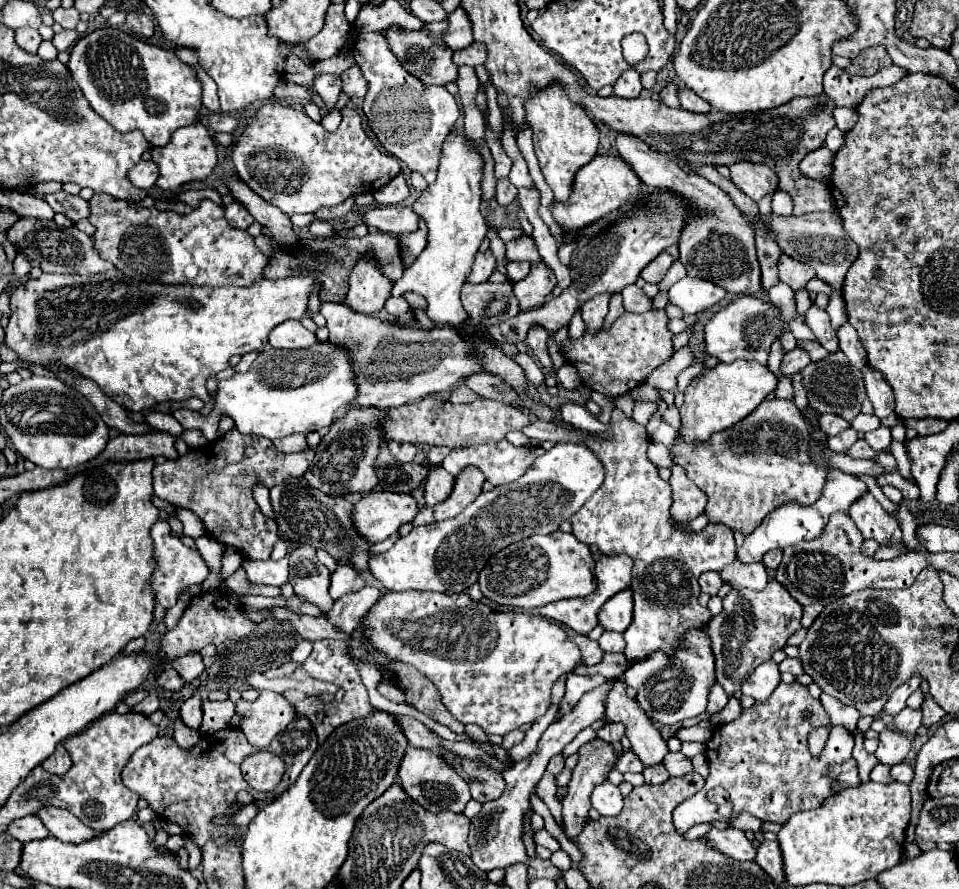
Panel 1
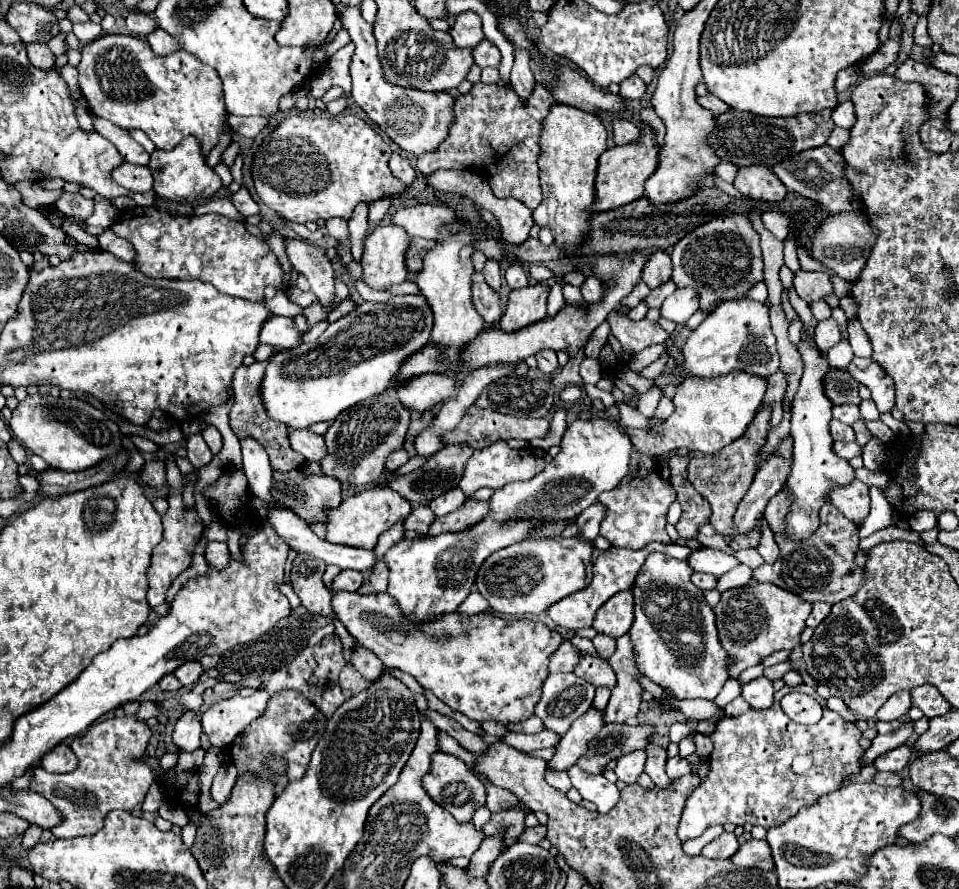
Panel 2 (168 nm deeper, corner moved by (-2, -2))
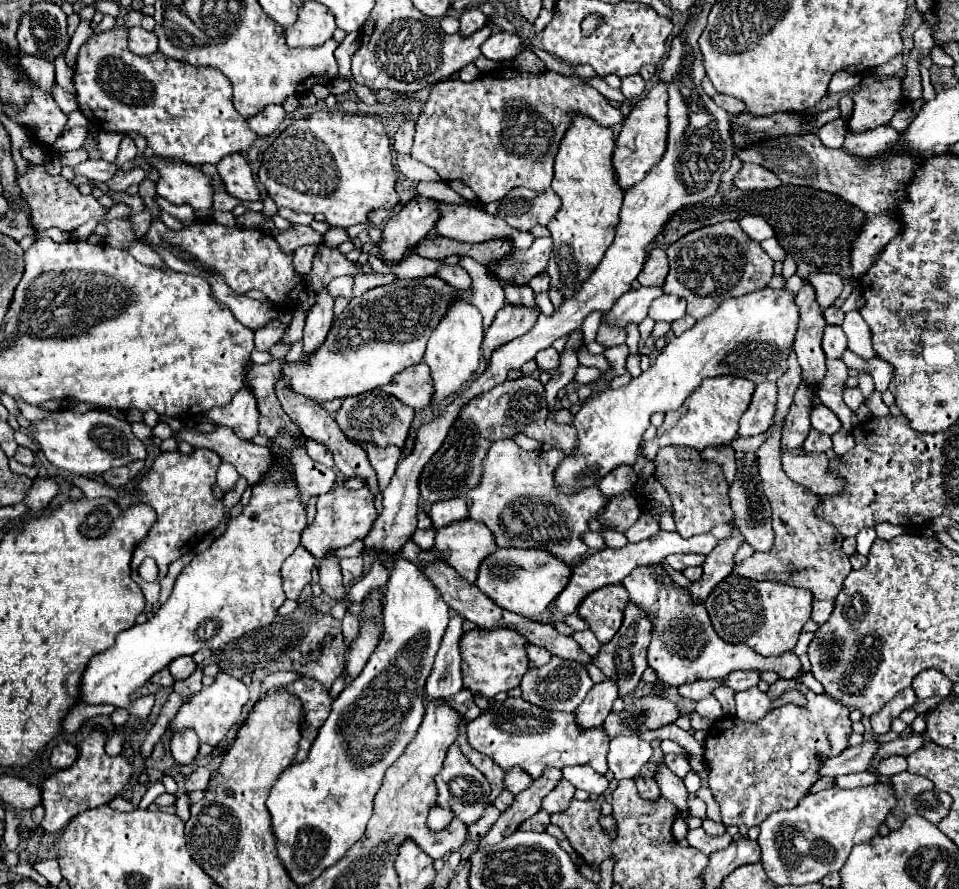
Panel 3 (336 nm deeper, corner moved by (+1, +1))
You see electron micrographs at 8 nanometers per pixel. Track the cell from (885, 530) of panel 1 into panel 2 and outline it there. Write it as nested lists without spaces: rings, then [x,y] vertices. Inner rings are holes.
[[[855,479],[851,485],[847,487],[835,487],[829,493],[829,501],[849,519],[853,521],[857,527],[863,525],[865,515],[871,509],[871,501],[869,501],[869,487]]]

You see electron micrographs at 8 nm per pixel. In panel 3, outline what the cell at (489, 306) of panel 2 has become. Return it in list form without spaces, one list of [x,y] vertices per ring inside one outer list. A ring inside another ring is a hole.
[[[442,264],[442,266],[438,268],[436,276],[438,276],[438,278],[442,278],[442,280],[446,280],[446,282],[448,282],[448,284],[452,284],[452,286],[456,284],[456,288],[460,288],[460,290],[466,290],[466,292],[470,292],[470,290],[472,290],[472,280],[470,280],[468,272],[466,272],[464,268],[460,268],[458,264],[456,264],[456,266]]]

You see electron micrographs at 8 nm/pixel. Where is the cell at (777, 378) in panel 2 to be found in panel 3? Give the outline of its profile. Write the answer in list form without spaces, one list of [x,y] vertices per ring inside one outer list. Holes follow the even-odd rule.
[[[760,382],[754,390],[752,402],[748,406],[748,410],[744,412],[744,416],[740,418],[740,436],[756,436],[762,434],[770,428],[772,424],[772,416],[776,412],[776,396],[778,396],[778,388],[776,384],[768,384],[768,382]]]

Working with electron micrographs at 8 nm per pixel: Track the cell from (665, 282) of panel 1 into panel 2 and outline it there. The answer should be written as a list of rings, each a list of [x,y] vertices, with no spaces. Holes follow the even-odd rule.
[[[669,279],[667,283],[663,283],[663,285],[659,285],[657,289],[653,289],[653,291],[647,295],[645,301],[647,301],[649,307],[661,307],[661,303],[665,301],[665,297],[671,295],[675,289],[677,289],[677,287],[675,287],[675,281]]]

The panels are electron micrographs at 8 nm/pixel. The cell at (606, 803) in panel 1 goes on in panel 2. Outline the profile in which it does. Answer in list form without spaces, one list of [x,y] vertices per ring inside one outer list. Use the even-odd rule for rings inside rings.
[[[577,765],[567,769],[573,787],[581,793],[583,799],[597,805],[599,813],[609,813],[619,803],[619,789],[615,783],[609,783],[603,775],[587,775]]]

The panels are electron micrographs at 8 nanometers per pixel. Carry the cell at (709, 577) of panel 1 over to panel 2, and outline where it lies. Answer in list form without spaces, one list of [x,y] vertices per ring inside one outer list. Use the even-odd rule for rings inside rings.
[[[695,573],[695,575],[691,577],[691,581],[693,581],[701,591],[715,589],[715,585],[717,585],[717,577],[715,577],[715,575],[707,575],[707,573]]]

